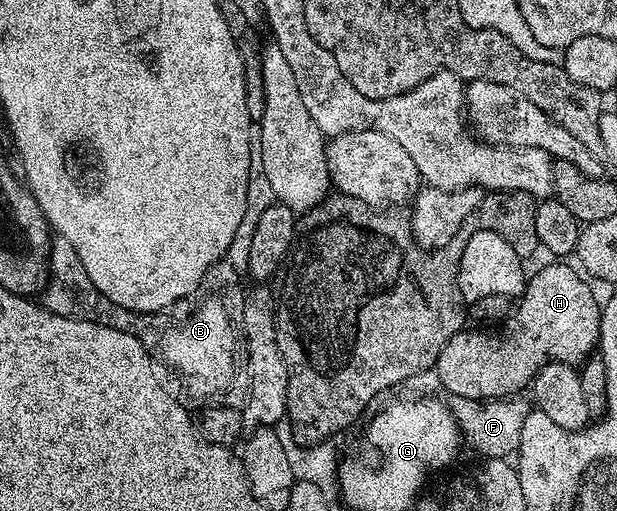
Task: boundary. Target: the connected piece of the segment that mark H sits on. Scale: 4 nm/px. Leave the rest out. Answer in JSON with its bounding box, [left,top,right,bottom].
[434,263,601,401]

